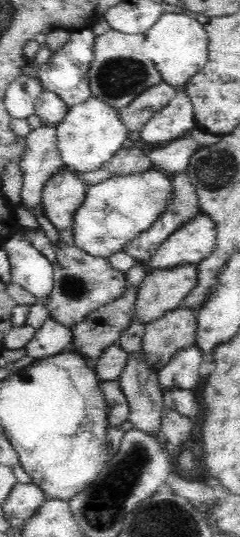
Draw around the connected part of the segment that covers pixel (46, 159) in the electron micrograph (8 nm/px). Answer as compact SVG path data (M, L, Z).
M41 126L31 130L25 139L20 168L23 171L23 187L20 204L29 210L41 205L42 192L47 182L63 168L55 146L57 126Z

